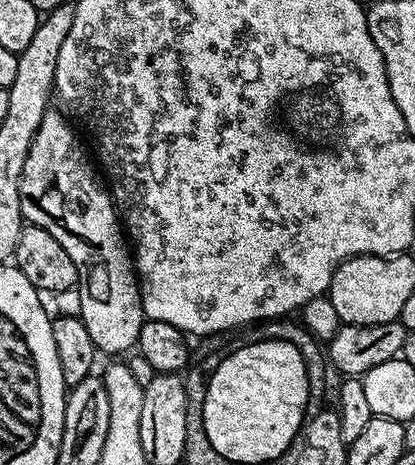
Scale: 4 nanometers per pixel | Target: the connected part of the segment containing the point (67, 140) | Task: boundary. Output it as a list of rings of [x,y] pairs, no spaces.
[[[56,109],[48,110],[42,117],[38,133],[34,133],[30,151],[26,153],[26,165],[22,165],[20,208],[31,226],[46,229],[46,233],[52,234],[62,244],[62,249],[66,249],[70,261],[74,261],[78,269],[78,288],[82,297],[79,317],[90,332],[90,341],[94,341],[97,352],[104,354],[105,351],[112,355],[108,357],[120,357],[123,356],[120,355],[123,351],[131,352],[139,344],[140,330],[145,320],[140,300],[140,284],[136,278],[136,264],[109,188],[102,182],[90,155],[88,160],[88,155],[71,125],[73,126]]]

